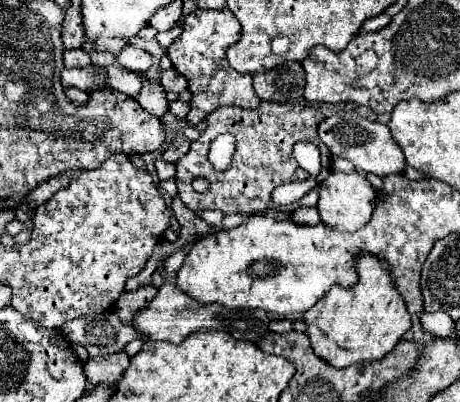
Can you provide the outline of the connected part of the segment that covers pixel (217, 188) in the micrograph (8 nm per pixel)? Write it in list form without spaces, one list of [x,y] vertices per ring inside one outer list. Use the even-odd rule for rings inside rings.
[[[260,103],[258,109],[242,109],[236,105],[230,107],[218,107],[208,117],[206,131],[192,141],[190,151],[176,161],[176,183],[178,183],[178,195],[186,203],[186,207],[206,207],[206,209],[218,209],[224,213],[262,213],[266,209],[276,209],[276,203],[272,199],[274,187],[282,183],[302,181],[310,175],[296,163],[292,155],[292,147],[298,141],[310,141],[316,143],[322,157],[322,173],[316,177],[320,183],[324,175],[330,171],[332,155],[318,141],[318,123],[316,123],[316,109],[310,105],[290,105],[290,103]],[[230,133],[236,137],[236,151],[232,157],[232,163],[226,171],[216,171],[212,163],[208,161],[210,143],[222,135]],[[194,179],[206,179],[210,183],[210,189],[206,193],[196,193],[192,187]]]

